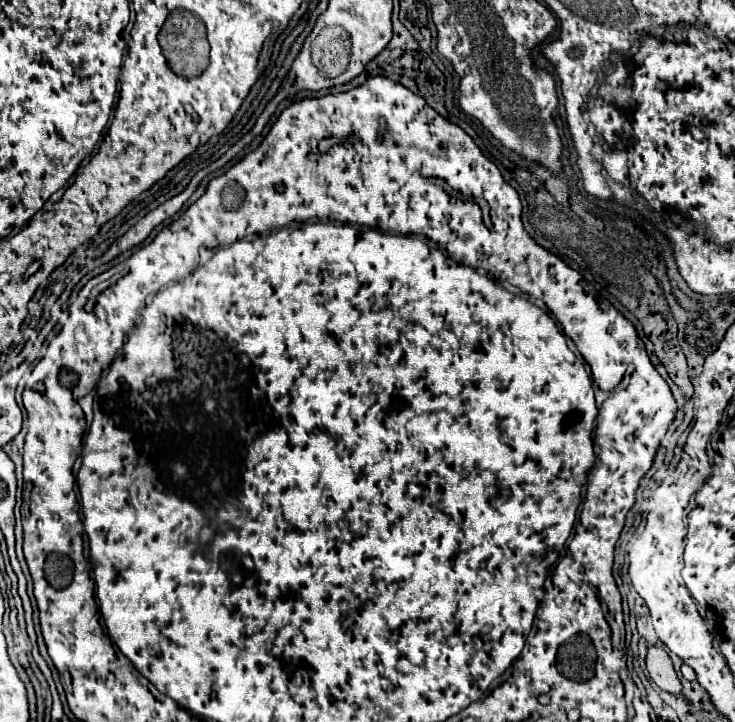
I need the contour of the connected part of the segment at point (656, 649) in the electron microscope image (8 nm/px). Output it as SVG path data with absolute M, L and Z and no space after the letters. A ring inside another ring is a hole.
M648 646L648 652L646 652L646 670L650 674L650 678L666 692L670 694L676 694L678 690L682 690L680 686L680 680L674 672L674 666L672 666L672 660L668 656L668 652L660 646Z

